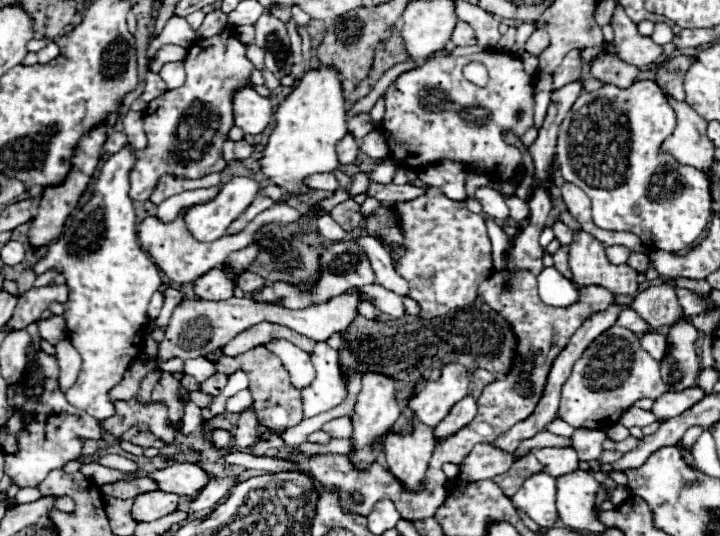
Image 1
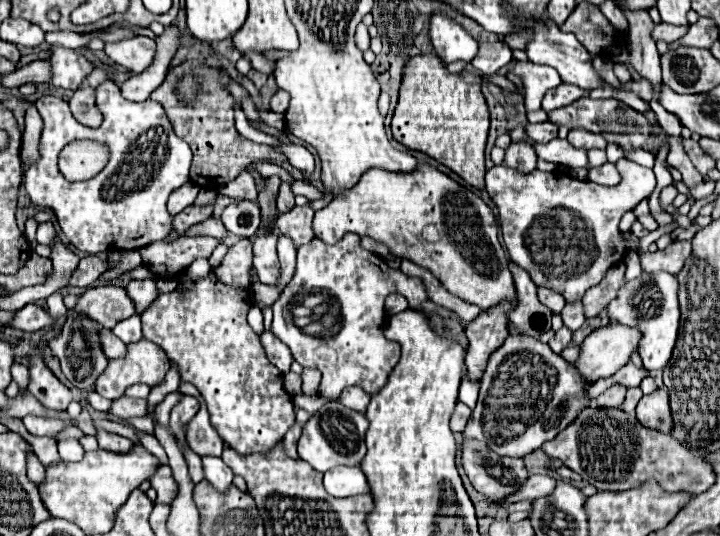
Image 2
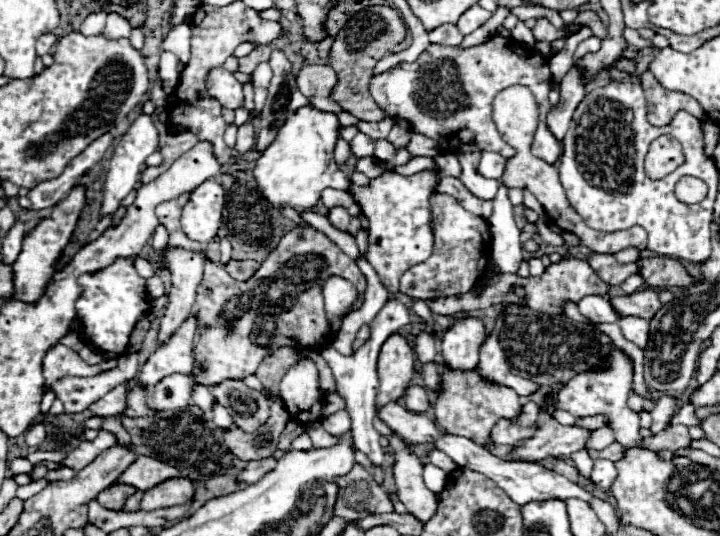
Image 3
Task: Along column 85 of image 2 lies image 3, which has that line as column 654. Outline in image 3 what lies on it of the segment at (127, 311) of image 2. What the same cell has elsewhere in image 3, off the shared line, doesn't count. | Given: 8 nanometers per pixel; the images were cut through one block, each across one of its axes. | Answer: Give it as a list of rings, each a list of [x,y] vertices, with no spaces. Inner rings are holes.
[[[644,290],[644,292],[634,292],[628,296],[618,296],[612,298],[612,308],[616,310],[616,314],[620,314],[620,318],[624,316],[638,316],[644,320],[654,318],[656,310],[660,310],[660,300],[658,294],[654,290]]]

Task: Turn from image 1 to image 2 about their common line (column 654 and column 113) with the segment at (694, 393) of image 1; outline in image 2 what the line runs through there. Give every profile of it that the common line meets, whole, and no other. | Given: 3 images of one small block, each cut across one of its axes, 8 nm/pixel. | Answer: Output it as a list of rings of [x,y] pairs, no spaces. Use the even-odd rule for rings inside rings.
[[[116,398],[112,402],[110,414],[118,418],[134,418],[134,416],[146,416],[146,398]]]

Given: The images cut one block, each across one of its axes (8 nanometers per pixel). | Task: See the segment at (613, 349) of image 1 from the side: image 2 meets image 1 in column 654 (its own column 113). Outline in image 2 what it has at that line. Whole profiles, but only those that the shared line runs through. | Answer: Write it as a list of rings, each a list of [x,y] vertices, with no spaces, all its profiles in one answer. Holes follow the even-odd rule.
[[[140,340],[138,344],[128,344],[126,358],[110,360],[104,374],[96,380],[96,392],[106,398],[120,398],[132,384],[158,386],[168,370],[166,352],[148,340]]]

